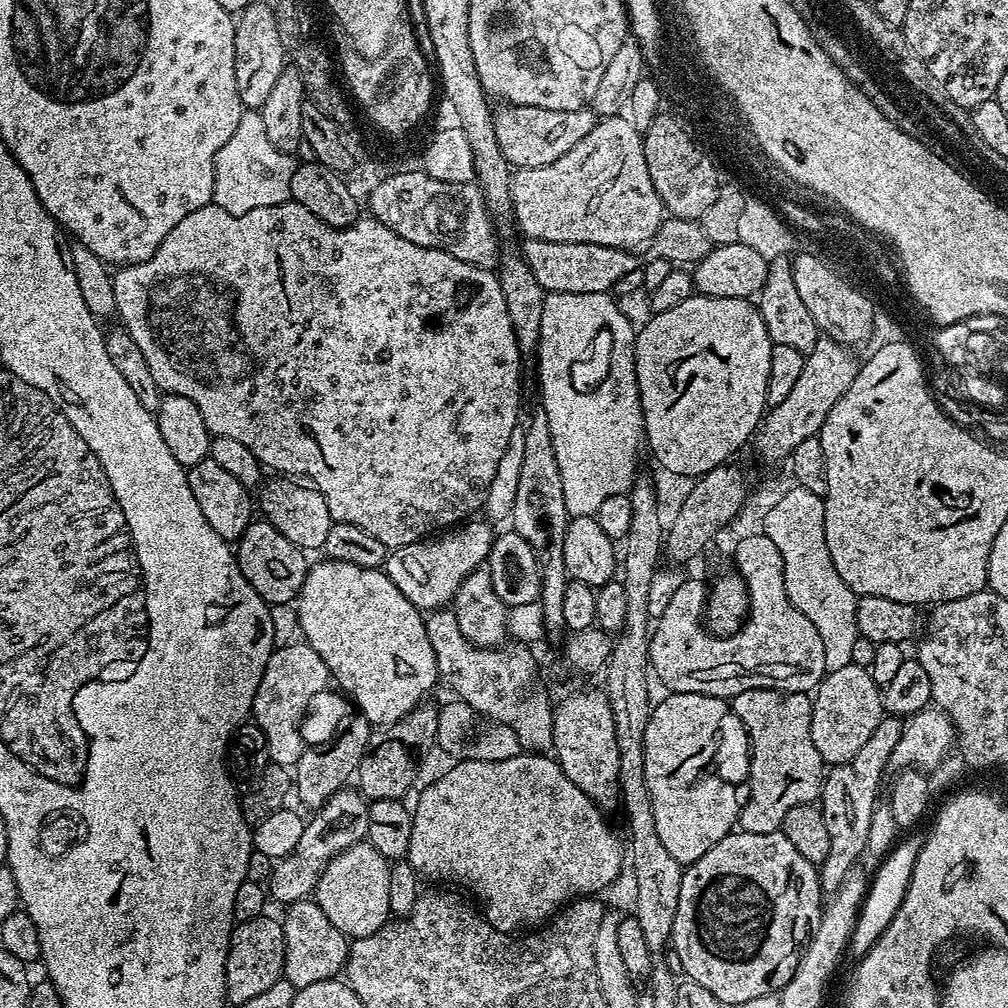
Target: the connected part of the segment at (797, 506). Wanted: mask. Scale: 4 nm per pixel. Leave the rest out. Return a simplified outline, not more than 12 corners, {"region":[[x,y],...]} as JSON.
{"region":[[799,486],[763,536],[829,672],[852,663],[856,593],[826,547],[824,497]]}

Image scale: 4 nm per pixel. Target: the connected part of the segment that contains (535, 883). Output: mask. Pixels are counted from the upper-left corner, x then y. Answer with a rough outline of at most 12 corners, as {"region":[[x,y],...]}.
{"region":[[551,755],[461,759],[406,860],[499,932],[619,878],[625,845]]}

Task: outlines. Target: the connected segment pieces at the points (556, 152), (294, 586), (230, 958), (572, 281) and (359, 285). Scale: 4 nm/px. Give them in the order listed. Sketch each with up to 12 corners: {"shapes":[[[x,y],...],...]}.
{"shapes":[[[500,106],[495,134],[516,168],[546,166],[586,138],[591,107]],[[253,519],[235,545],[250,586],[292,604],[310,567],[305,549]],[[239,921],[228,939],[227,1003],[263,994],[284,974],[284,925]],[[523,242],[545,293],[611,293],[637,253],[594,242]],[[214,202],[113,275],[161,393],[391,550],[518,427],[500,277]]]}

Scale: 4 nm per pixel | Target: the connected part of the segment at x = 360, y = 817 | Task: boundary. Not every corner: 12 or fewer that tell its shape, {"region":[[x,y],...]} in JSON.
{"region":[[359,790],[311,813],[298,846],[275,861],[270,896],[309,899],[326,866],[368,834]]}

